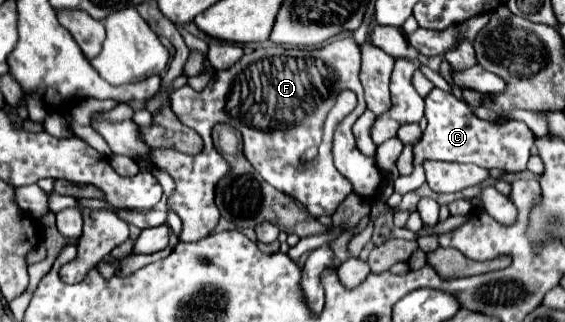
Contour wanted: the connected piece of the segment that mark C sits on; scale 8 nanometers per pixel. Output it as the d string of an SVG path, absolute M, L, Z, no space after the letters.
M433 89L433 95L425 99L425 119L427 129L419 145L413 147L413 173L399 176L394 180L394 192L401 196L418 189L425 183L425 161L455 161L455 163L473 163L485 169L503 169L521 173L525 171L529 149L535 141L531 129L521 121L509 121L507 125L495 125L491 121L477 119L465 103L461 103L455 95L445 93L441 89Z

